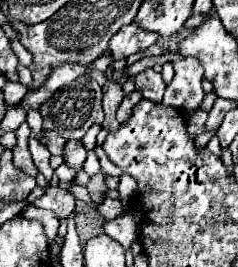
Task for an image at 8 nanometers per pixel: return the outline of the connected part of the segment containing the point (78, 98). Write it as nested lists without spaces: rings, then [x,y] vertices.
[[[80,76],[72,88],[68,90],[56,90],[40,108],[38,112],[42,114],[42,130],[54,130],[66,140],[82,140],[86,130],[94,124],[104,122],[104,112],[102,112],[102,92],[96,80],[90,76]]]

